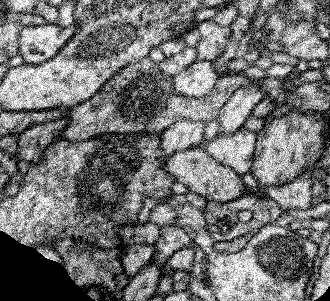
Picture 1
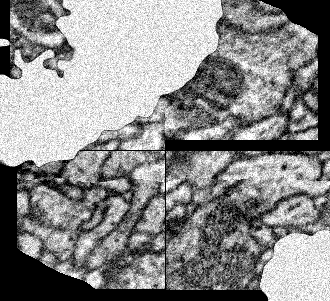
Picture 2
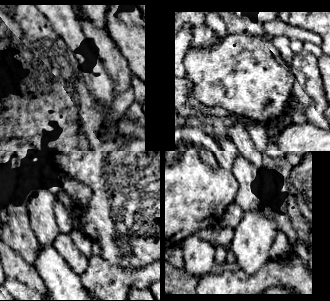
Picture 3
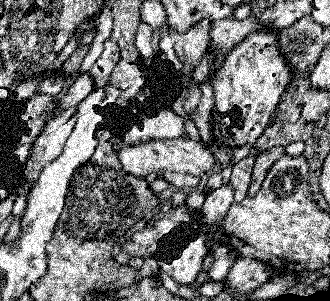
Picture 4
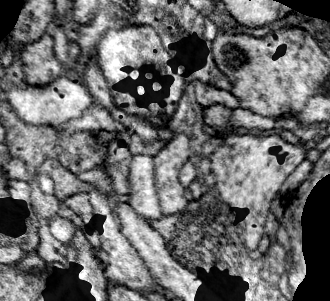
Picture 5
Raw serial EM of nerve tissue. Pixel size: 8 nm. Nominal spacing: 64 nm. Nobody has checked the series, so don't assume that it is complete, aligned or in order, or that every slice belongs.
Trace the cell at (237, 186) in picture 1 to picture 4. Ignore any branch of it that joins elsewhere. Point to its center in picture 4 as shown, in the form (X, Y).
(188, 157)

